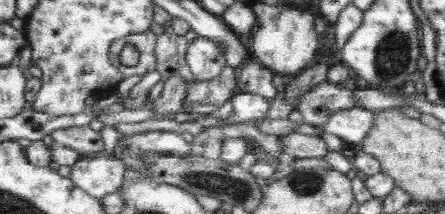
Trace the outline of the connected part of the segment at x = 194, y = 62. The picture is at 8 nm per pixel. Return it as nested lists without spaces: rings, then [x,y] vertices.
[[[199,36],[191,41],[186,59],[196,81],[210,81],[227,68],[226,53],[217,44],[210,38]]]

